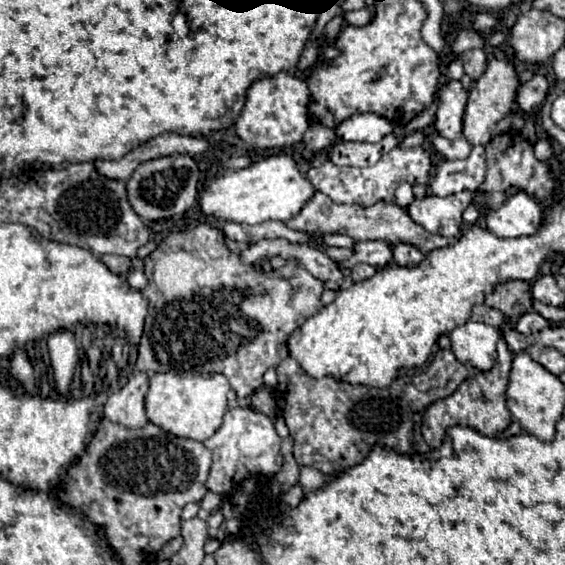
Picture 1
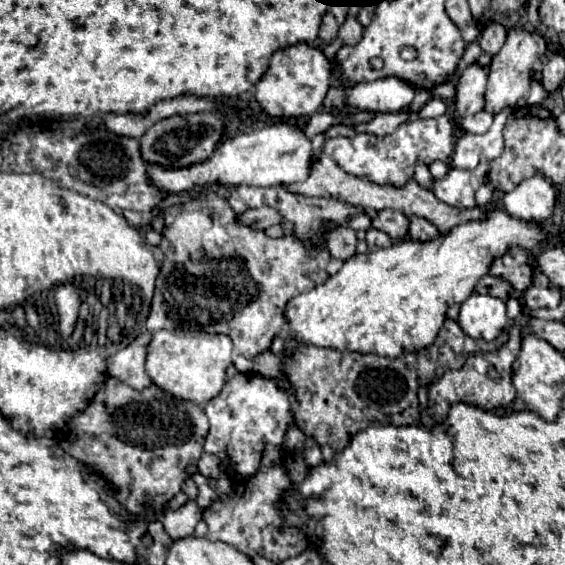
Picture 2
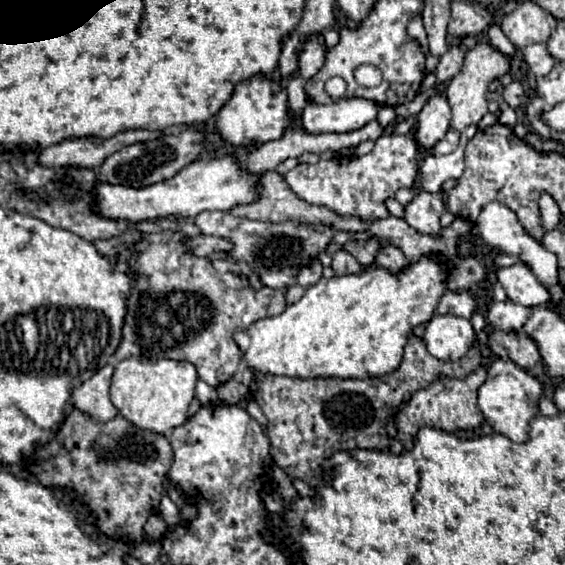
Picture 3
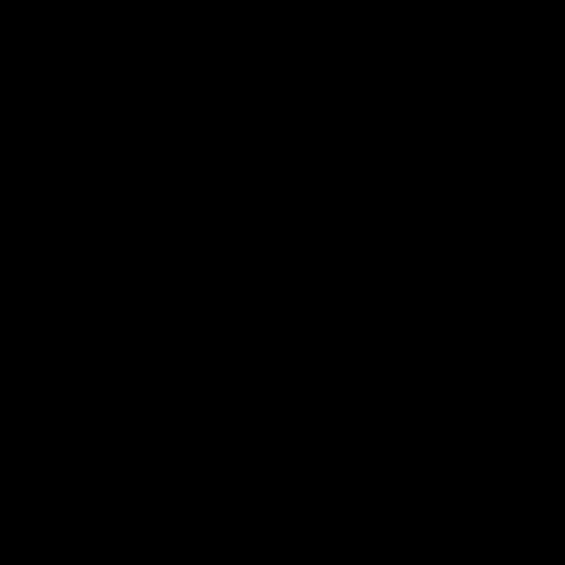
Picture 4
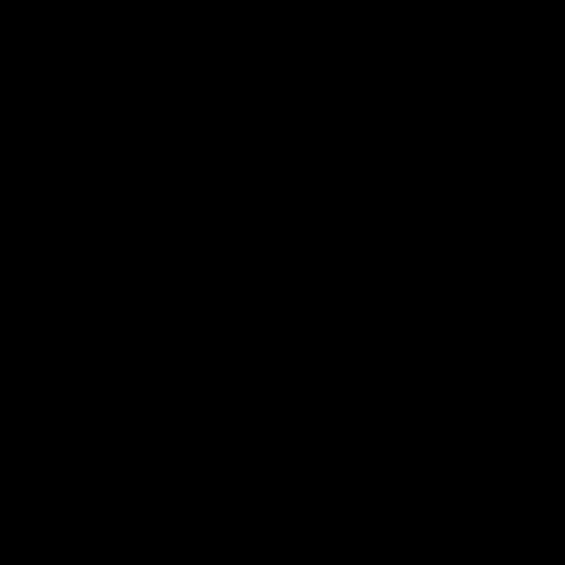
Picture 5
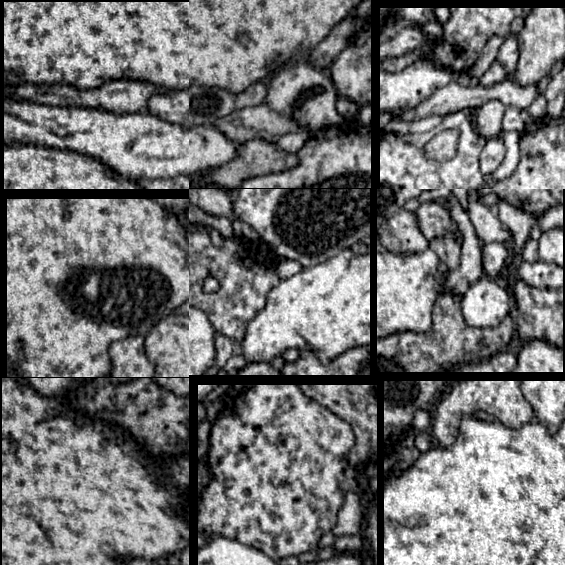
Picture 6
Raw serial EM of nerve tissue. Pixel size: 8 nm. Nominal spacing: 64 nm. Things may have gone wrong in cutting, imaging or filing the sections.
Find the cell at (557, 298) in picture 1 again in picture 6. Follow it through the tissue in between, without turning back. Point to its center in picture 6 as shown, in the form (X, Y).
(555, 246)

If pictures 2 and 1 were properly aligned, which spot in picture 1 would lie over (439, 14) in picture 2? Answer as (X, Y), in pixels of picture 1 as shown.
(417, 42)

